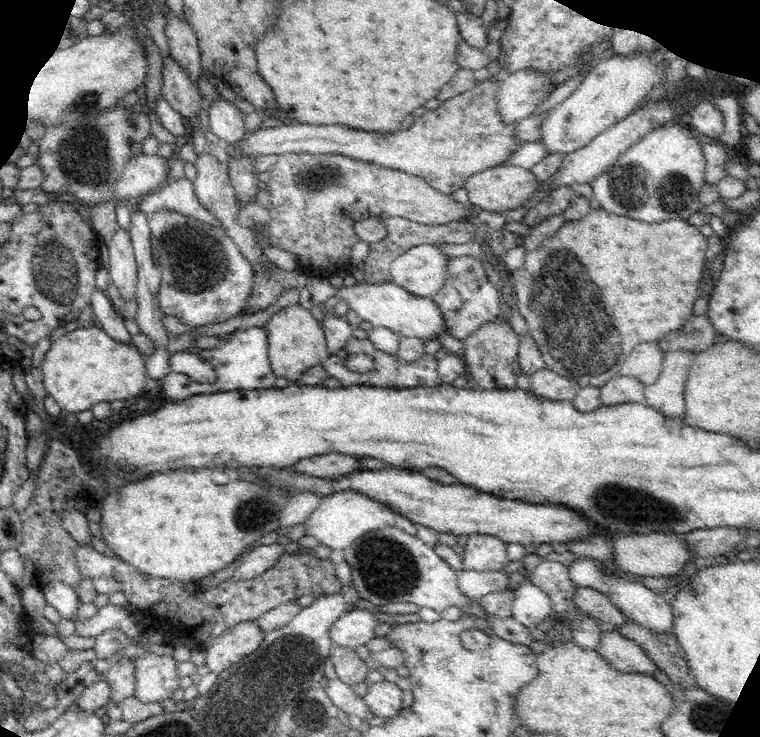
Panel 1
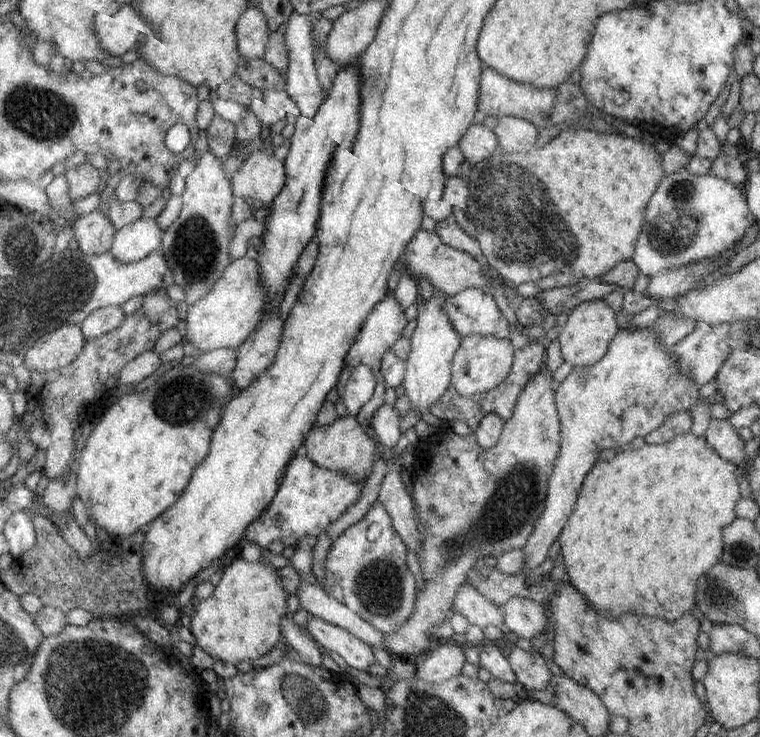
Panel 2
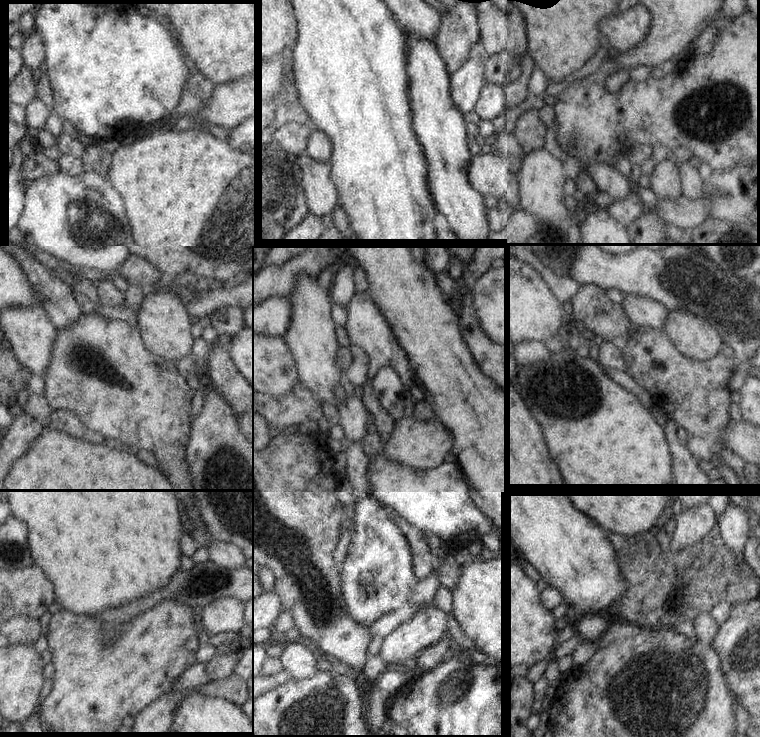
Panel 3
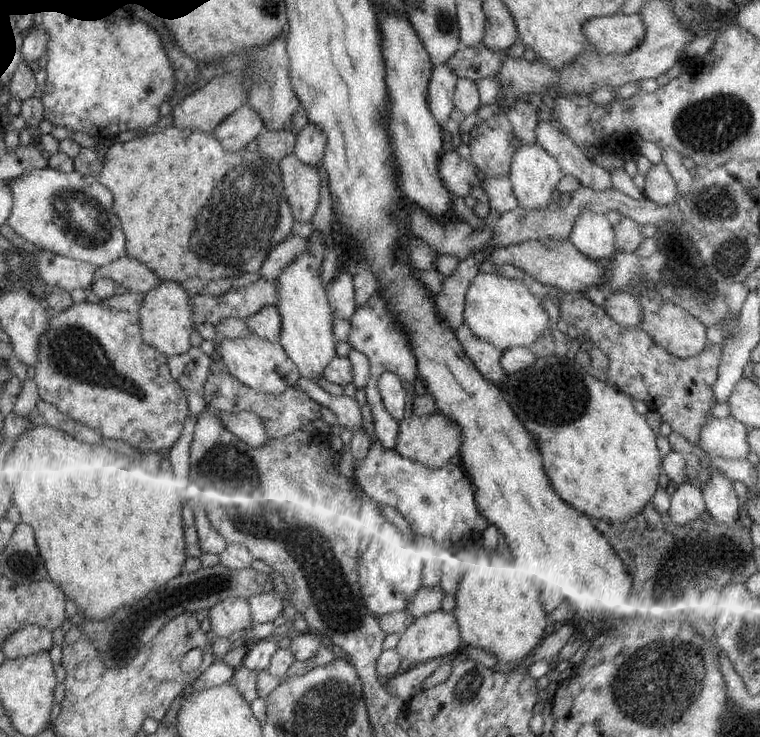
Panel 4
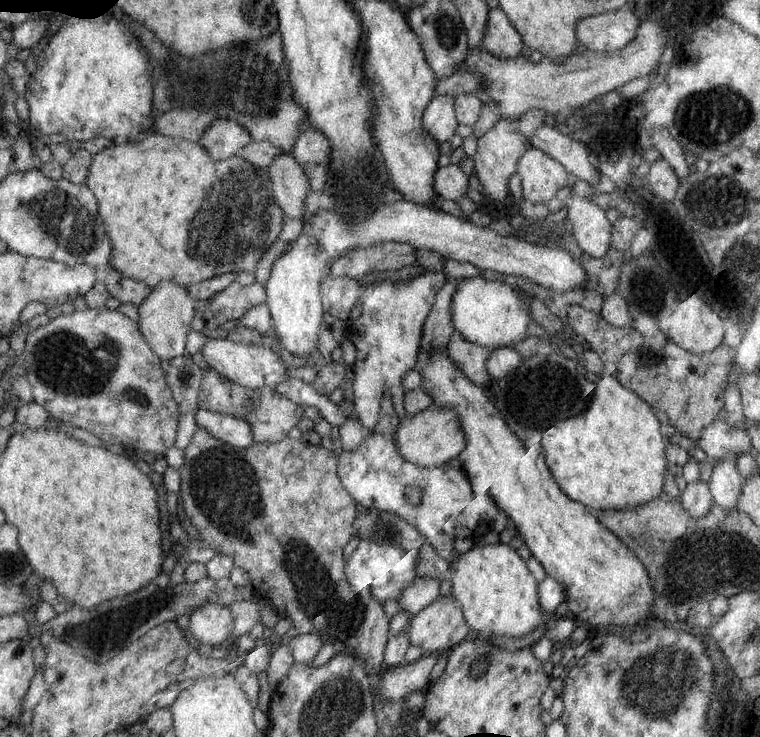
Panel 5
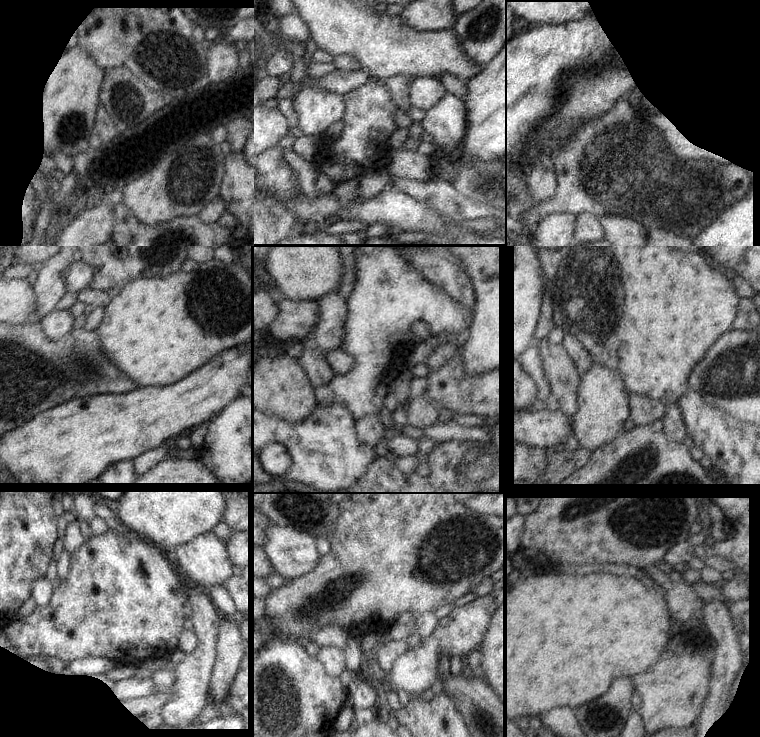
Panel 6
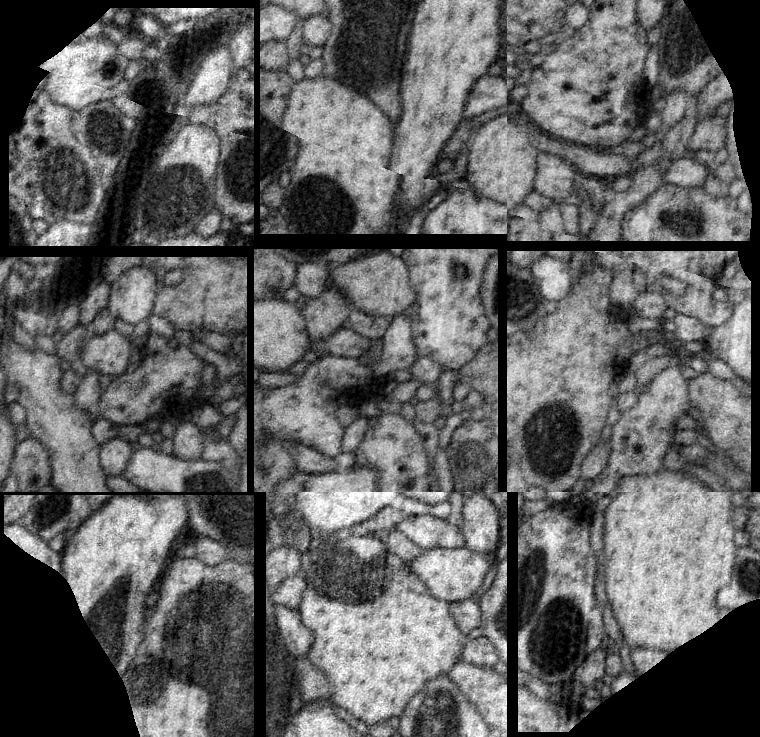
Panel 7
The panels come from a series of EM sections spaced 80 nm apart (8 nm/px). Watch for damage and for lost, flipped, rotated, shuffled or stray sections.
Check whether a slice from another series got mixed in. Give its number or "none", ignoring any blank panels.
none

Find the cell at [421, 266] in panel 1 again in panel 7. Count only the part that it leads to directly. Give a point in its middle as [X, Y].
[482, 530]

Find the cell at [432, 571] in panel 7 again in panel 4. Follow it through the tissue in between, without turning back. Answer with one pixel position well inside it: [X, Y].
[167, 316]

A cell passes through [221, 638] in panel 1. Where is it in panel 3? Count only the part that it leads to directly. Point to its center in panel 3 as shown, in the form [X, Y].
[697, 339]

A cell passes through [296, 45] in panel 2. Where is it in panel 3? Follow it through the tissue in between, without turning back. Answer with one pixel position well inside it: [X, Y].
[466, 83]

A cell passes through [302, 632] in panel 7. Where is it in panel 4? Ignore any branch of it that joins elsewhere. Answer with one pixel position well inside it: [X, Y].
[243, 125]

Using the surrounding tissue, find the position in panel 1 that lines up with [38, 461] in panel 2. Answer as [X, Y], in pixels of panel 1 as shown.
[141, 616]

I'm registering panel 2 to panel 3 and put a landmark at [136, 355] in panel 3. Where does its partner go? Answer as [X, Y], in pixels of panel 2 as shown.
[614, 355]

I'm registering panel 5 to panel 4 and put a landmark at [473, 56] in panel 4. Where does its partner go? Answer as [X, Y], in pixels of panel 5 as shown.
[480, 73]

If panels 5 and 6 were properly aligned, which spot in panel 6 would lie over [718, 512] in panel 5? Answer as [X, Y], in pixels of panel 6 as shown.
[26, 334]

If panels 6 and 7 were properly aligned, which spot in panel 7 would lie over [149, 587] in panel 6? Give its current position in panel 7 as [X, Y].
[583, 119]

